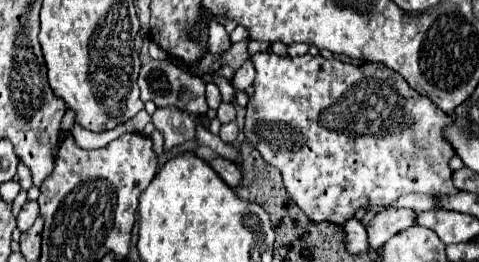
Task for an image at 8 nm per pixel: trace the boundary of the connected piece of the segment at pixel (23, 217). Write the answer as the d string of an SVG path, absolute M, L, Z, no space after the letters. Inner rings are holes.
M26 202L18 214L18 230L26 232L34 224L36 216L38 216L38 202Z

